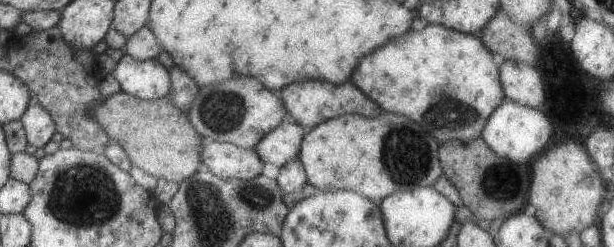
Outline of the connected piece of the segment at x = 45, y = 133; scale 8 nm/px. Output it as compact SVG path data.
M32 102L20 118L28 144L43 149L57 127L51 115L37 102Z

